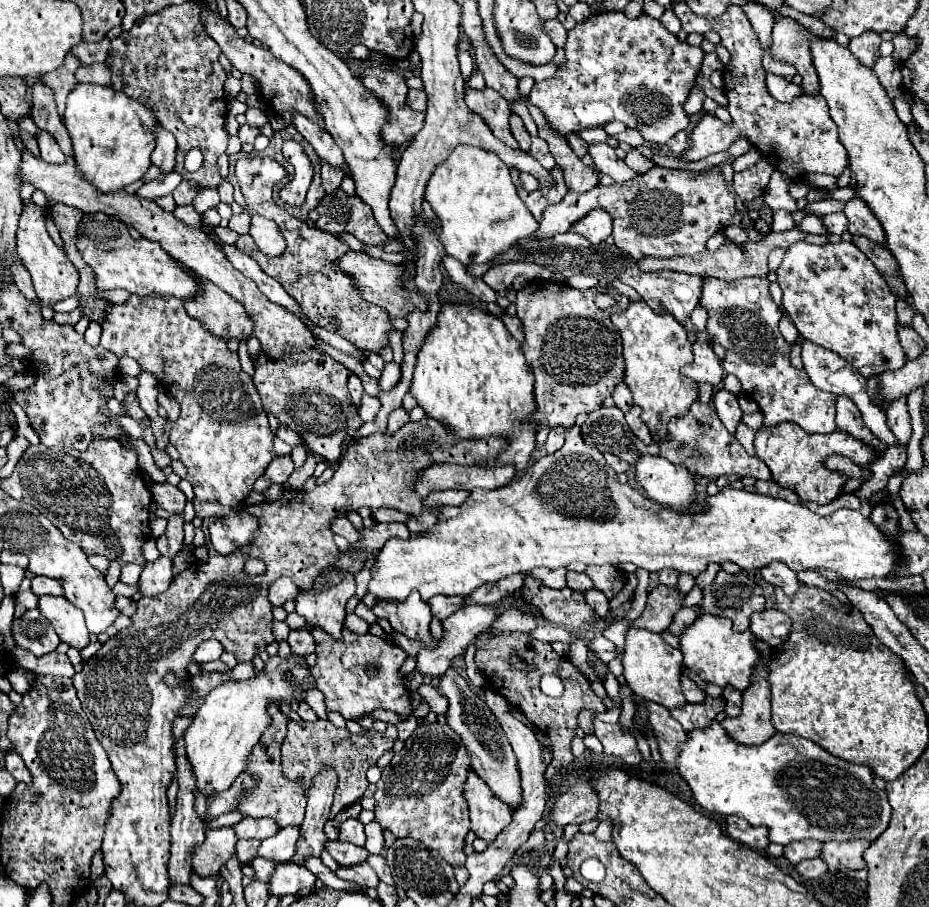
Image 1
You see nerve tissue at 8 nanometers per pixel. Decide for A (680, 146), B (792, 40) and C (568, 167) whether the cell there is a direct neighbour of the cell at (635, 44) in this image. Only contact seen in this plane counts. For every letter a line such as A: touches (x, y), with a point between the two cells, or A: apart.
A: touches (674, 135)
B: apart
C: touches (545, 117)

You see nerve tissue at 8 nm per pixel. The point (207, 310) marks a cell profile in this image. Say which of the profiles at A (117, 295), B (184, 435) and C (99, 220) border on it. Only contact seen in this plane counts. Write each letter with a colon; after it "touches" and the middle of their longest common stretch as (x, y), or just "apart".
A: apart
B: touches (201, 323)
C: touches (197, 295)

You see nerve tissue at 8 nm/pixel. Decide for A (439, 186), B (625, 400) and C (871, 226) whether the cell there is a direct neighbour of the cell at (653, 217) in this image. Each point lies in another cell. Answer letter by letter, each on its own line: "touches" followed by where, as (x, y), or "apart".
A: touches (536, 228)
B: apart
C: apart

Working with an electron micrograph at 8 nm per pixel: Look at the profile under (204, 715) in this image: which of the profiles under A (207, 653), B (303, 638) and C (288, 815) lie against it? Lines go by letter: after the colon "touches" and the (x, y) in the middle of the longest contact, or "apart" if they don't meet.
A: apart
B: touches (297, 655)
C: touches (262, 734)

